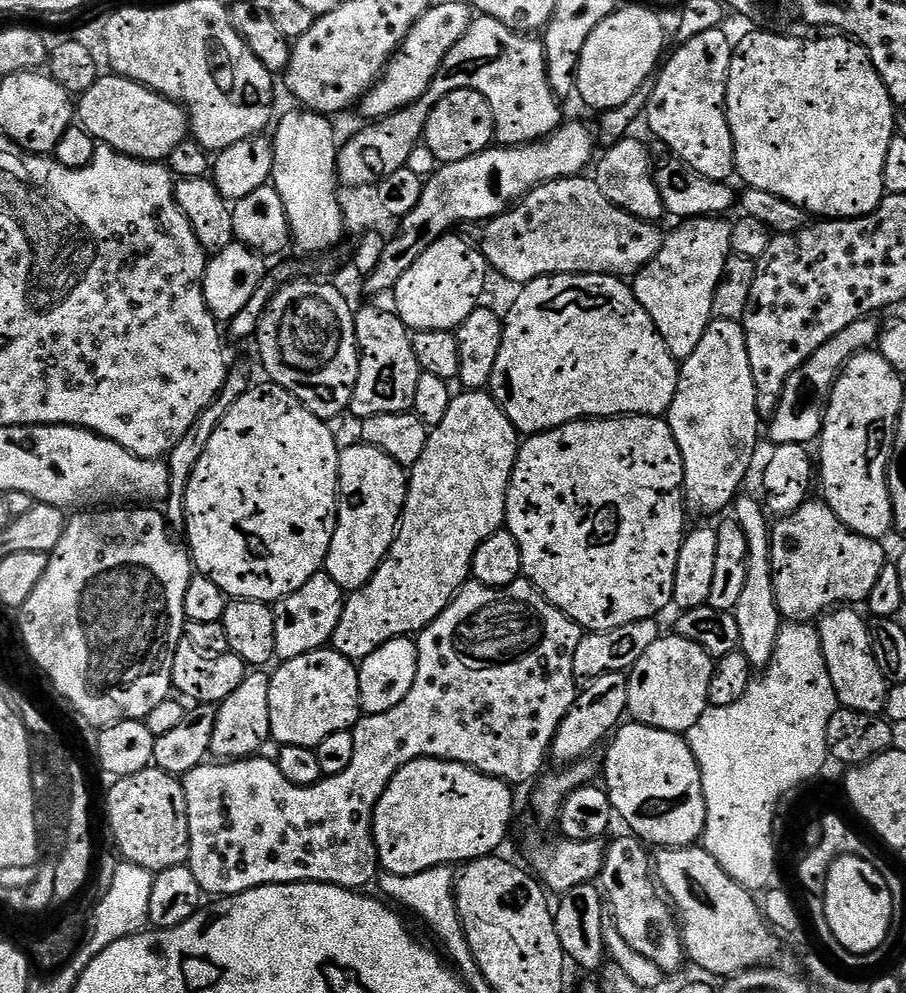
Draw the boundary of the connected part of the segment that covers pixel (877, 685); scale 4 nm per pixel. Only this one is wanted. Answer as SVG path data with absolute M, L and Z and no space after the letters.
M840 606L829 611L819 621L820 645L824 661L830 674L830 682L836 691L836 699L845 708L856 712L884 712L884 704L888 701L890 687L878 666L876 656L872 652L872 634L869 625L859 616L859 611L848 606Z

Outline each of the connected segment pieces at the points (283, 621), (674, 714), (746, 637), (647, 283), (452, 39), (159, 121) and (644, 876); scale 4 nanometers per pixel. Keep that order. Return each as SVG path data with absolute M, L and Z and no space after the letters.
M321 570L311 576L294 594L284 596L274 604L274 638L276 654L281 661L293 660L302 654L325 647L342 618L346 593L334 583L327 572Z
M675 634L661 635L660 639L638 658L638 662L627 673L628 678L628 710L627 715L637 724L645 724L658 730L667 732L679 732L686 734L702 718L702 714L708 707L708 691L710 690L710 678L714 667L713 657L702 650L702 646L694 646L694 642L686 642L686 638Z
M741 497L734 506L736 522L743 530L747 540L746 579L742 586L741 597L735 603L733 616L738 623L739 651L746 657L755 671L767 668L776 650L777 635L782 627L782 617L777 610L776 599L773 596L772 563L769 560L771 548L770 526L766 522L761 505L751 497Z
M693 218L677 223L677 228L665 235L658 254L631 281L630 287L636 295L636 301L642 310L646 310L646 314L650 314L658 334L678 362L683 362L690 354L694 354L698 342L702 342L702 334L706 334L708 325L714 319L712 303L715 290L724 277L724 268L729 264L732 252L732 229L729 221L726 221L724 218Z
M436 2L427 8L422 18L414 22L414 26L400 43L398 51L392 55L376 85L361 98L358 105L359 115L365 121L375 122L418 102L418 98L422 98L422 94L428 92L430 82L436 77L436 71L440 69L446 54L464 37L473 19L473 13L464 2L460 4Z
M115 74L101 75L94 86L79 97L78 124L103 147L149 162L167 161L174 146L190 136L188 113L181 105L138 82Z
M635 834L623 835L608 844L608 853L598 881L606 897L607 907L611 907L611 919L620 916L620 922L615 926L617 930L624 928L622 938L628 936L626 942L630 947L650 962L654 962L664 974L681 971L686 957L677 917L669 901L658 891L654 868L650 863L650 856L644 853L645 845L640 837Z

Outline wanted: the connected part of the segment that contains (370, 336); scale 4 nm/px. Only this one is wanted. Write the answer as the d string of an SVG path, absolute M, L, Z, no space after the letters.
M364 308L355 313L356 317L356 345L360 351L360 365L358 366L358 382L352 395L351 415L356 415L357 421L374 418L378 414L394 414L407 412L414 402L414 394L418 390L420 377L420 363L412 349L412 336L406 325L400 321L395 311L383 312L380 308Z

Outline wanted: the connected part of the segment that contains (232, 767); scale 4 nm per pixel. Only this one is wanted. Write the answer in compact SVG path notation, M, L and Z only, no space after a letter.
M469 582L453 596L452 601L442 610L442 614L438 614L438 618L434 618L434 622L429 624L423 632L419 633L416 640L416 653L418 654L418 670L414 678L414 686L410 686L410 694L406 694L406 698L402 698L402 702L398 706L394 706L394 710L386 710L382 714L374 714L373 716L364 716L356 721L355 728L351 729L352 737L354 738L354 758L350 758L350 766L346 766L346 770L342 770L342 774L337 776L326 776L320 779L314 786L309 788L299 788L289 782L282 774L280 767L271 759L260 760L261 758L245 758L243 760L234 760L231 762L205 762L194 770L190 770L183 776L182 783L184 785L184 805L186 806L186 822L188 823L188 869L194 874L194 879L198 881L201 893L212 895L212 898L223 898L226 896L237 896L246 890L254 890L258 886L270 886L271 884L333 884L339 888L350 888L353 890L364 890L368 883L375 881L378 876L378 861L376 859L376 845L372 842L372 812L376 809L376 804L380 801L381 794L386 790L386 786L394 778L394 774L398 770L402 770L402 766L406 766L415 760L456 760L459 764L465 764L470 768L476 768L486 776L493 776L495 780L503 780L509 786L517 786L516 784L524 784L531 776L534 778L541 775L540 767L544 764L544 756L549 755L552 747L552 739L556 736L558 726L562 722L562 718L566 718L568 711L572 709L572 703L576 701L578 695L578 681L574 674L574 650L578 650L578 642L582 635L582 629L576 625L574 621L564 612L559 612L558 609L549 604L533 584L527 582L517 582L506 586L505 588L487 588L485 584Z

